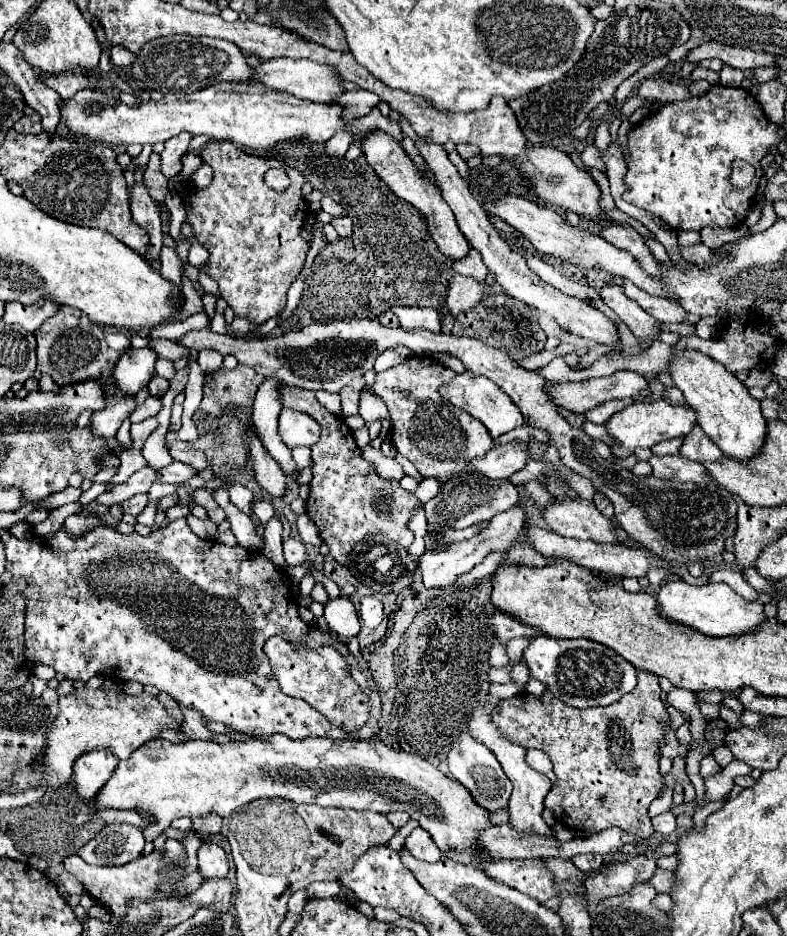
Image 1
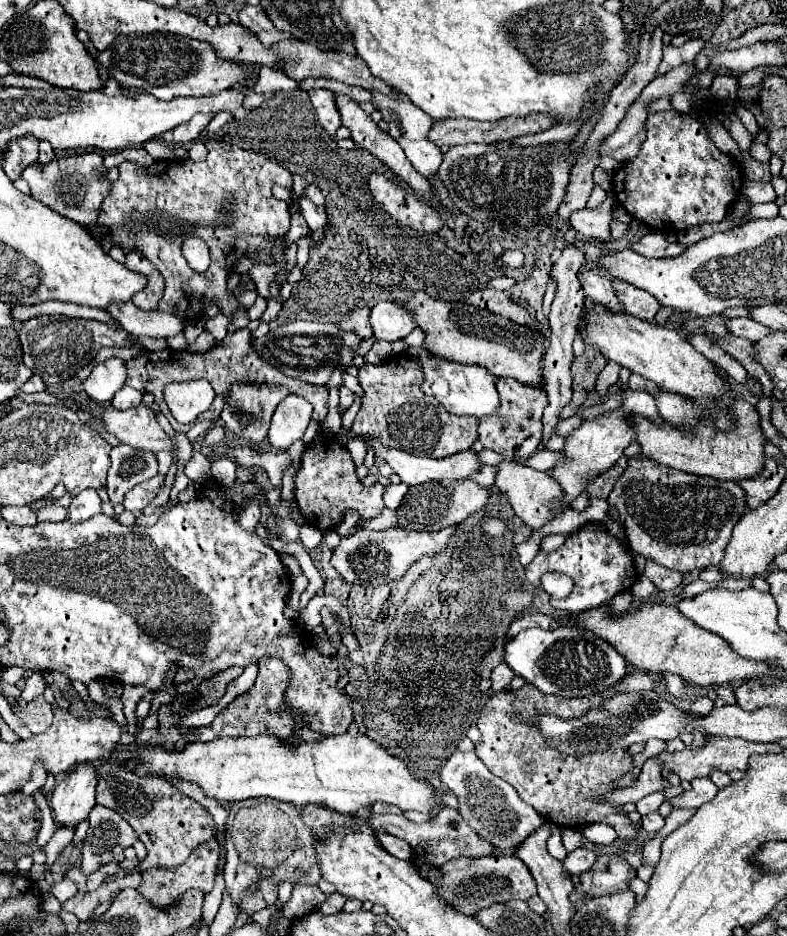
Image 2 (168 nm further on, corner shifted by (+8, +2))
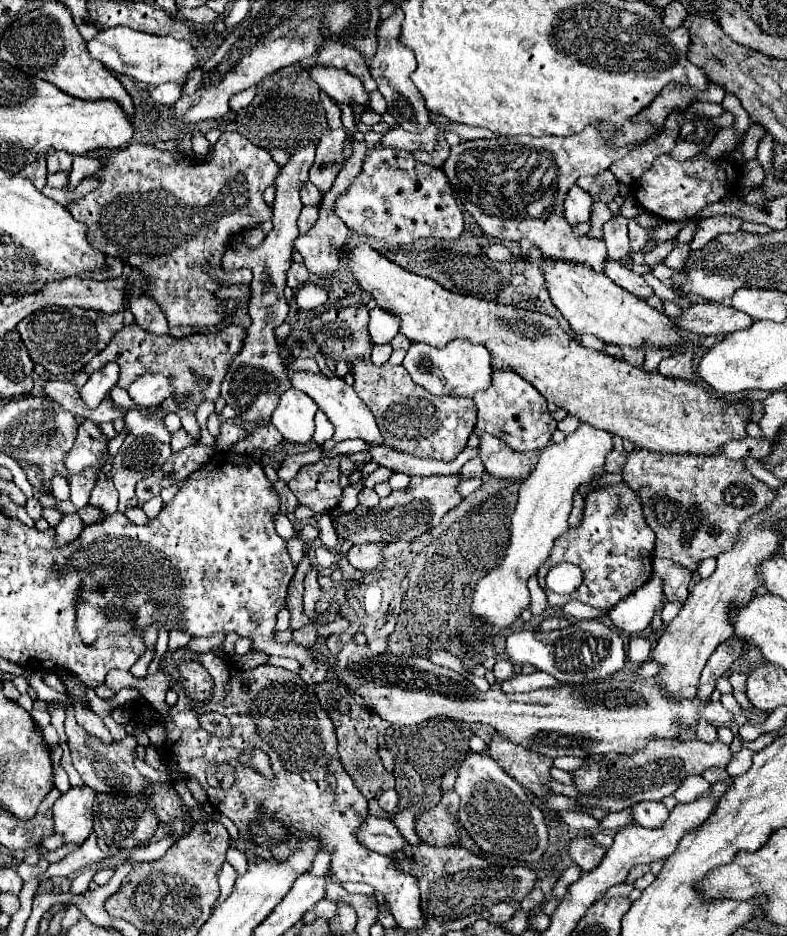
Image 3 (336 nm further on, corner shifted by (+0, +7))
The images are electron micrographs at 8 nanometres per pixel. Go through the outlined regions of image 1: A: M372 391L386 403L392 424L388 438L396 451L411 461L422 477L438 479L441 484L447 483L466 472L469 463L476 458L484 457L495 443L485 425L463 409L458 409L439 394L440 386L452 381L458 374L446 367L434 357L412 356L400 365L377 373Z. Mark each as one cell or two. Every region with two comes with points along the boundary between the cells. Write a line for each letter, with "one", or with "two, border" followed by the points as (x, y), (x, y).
A: one

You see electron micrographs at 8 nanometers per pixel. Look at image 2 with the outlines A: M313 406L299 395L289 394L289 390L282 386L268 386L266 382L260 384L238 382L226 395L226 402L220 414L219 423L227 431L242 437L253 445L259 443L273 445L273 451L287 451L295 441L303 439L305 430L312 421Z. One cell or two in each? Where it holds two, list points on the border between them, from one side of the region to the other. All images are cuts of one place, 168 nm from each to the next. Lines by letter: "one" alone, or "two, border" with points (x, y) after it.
A: two, border (288, 394), (276, 405), (272, 413), (267, 429), (268, 437)

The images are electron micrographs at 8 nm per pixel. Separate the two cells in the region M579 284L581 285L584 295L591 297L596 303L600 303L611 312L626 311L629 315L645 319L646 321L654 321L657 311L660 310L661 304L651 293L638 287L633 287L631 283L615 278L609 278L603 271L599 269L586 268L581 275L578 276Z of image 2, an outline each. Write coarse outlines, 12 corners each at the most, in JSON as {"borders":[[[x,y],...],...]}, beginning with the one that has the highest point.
{"borders":[[[586,268],[578,276],[584,295],[611,312],[624,311],[610,278]],[[610,278],[629,315],[654,321],[661,304],[651,293]]]}

